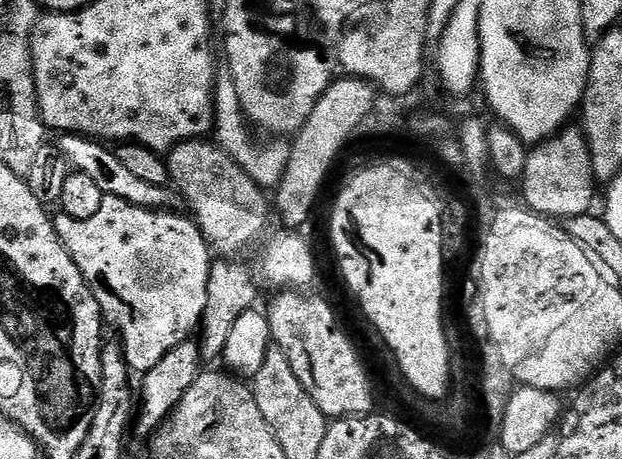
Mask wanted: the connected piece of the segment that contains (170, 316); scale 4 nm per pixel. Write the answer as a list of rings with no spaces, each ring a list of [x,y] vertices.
[[[103,196],[100,211],[96,211],[92,219],[73,221],[61,215],[54,217],[56,231],[76,267],[80,267],[80,275],[84,275],[86,285],[100,307],[103,322],[119,333],[117,336],[126,361],[138,375],[152,371],[172,347],[191,340],[202,323],[204,303],[208,303],[212,250],[201,229],[189,216],[186,217],[177,217],[174,211],[141,209],[124,199],[108,196]]]

